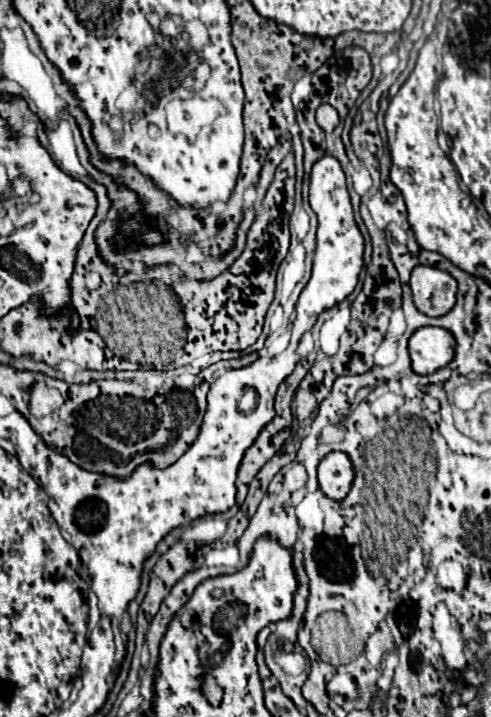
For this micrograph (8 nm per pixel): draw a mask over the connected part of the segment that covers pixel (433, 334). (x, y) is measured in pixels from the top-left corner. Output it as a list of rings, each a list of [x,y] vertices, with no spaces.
[[[436,326],[418,328],[408,340],[412,370],[420,376],[446,366],[454,356],[454,338],[448,330]]]

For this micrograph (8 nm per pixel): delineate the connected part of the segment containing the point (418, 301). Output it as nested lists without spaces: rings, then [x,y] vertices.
[[[416,266],[410,288],[414,306],[426,316],[444,316],[456,304],[456,280],[434,266]]]

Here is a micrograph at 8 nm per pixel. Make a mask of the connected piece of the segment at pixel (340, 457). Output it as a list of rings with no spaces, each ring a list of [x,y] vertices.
[[[330,452],[318,464],[318,488],[332,500],[342,500],[352,486],[352,462],[344,452]]]

